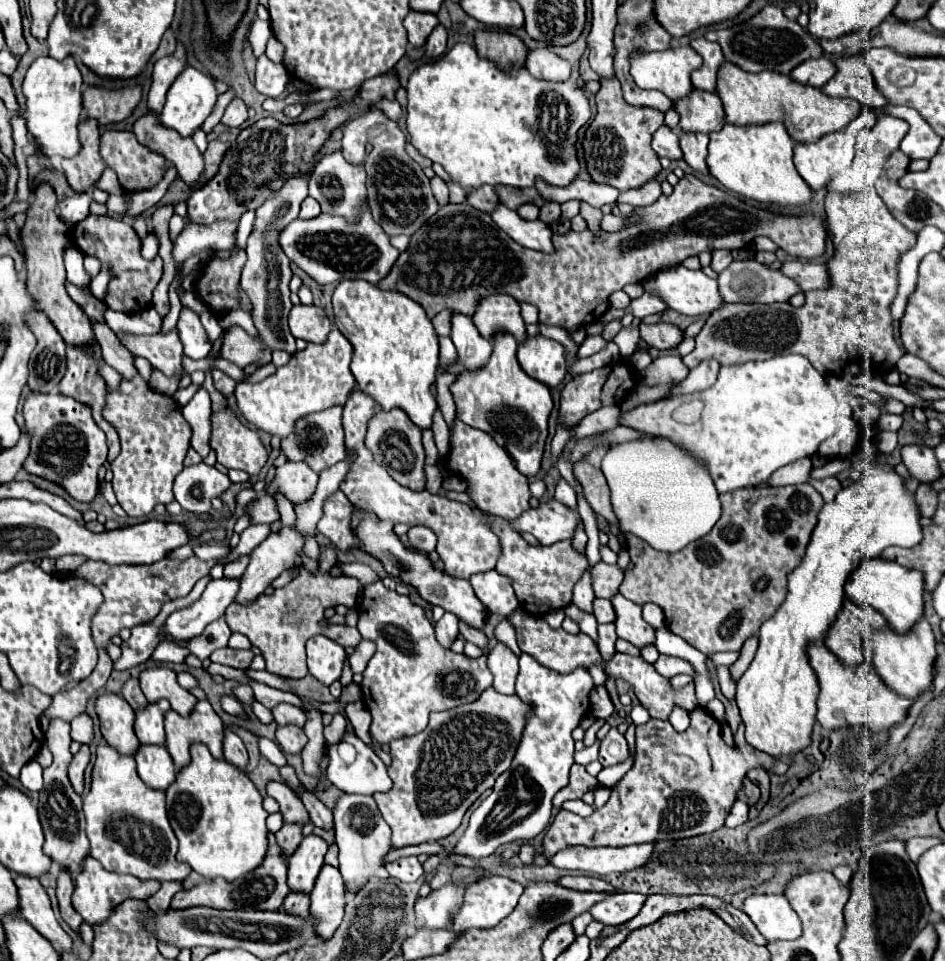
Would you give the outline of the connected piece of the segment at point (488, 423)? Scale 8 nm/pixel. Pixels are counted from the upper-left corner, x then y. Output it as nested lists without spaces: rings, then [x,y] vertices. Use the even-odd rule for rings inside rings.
[[[511,336],[493,338],[493,354],[487,366],[477,372],[459,374],[451,386],[457,414],[473,428],[485,430],[509,452],[515,466],[525,476],[537,476],[547,440],[547,424],[553,410],[553,398],[543,382],[527,376],[517,362],[517,342]]]

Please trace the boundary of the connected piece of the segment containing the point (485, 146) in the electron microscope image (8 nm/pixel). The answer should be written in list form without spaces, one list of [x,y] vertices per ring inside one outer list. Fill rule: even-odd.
[[[457,42],[449,52],[437,60],[421,64],[407,82],[407,132],[411,144],[427,156],[431,162],[439,162],[463,190],[477,188],[481,184],[507,184],[515,188],[527,188],[535,184],[535,178],[543,178],[553,186],[567,186],[579,172],[577,162],[577,130],[591,118],[589,102],[575,78],[569,82],[545,82],[535,80],[525,68],[513,72],[501,72],[493,62],[477,56],[475,48]],[[555,96],[553,104],[547,104],[551,114],[545,132],[541,130],[543,120],[543,98]]]

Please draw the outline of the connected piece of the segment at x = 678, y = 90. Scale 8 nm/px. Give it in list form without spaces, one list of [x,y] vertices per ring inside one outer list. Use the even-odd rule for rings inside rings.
[[[691,46],[669,48],[665,52],[649,52],[649,54],[637,52],[637,54],[633,54],[633,60],[631,60],[631,76],[635,78],[635,84],[639,88],[661,90],[671,100],[681,100],[691,94],[691,90],[693,90],[691,72],[699,70],[701,64],[703,64],[701,56]]]

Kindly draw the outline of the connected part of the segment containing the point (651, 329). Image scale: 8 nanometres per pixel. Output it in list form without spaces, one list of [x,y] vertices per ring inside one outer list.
[[[667,322],[641,324],[639,334],[647,346],[653,346],[659,350],[675,348],[683,340],[683,332],[675,324],[667,324]]]

